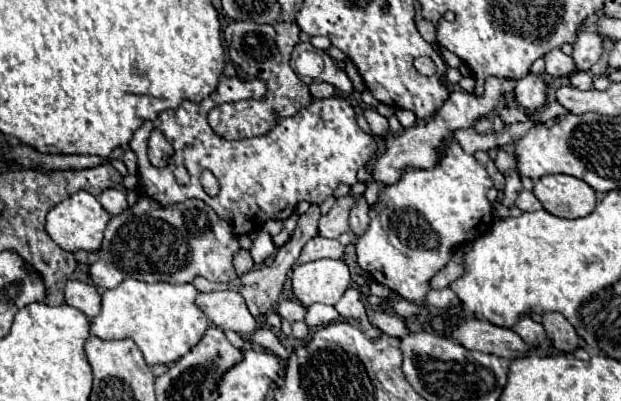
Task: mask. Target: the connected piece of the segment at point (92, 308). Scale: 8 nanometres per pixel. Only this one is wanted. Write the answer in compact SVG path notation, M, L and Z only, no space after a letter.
M68 281L64 287L66 305L80 309L88 319L100 313L100 293L96 287L82 281Z

